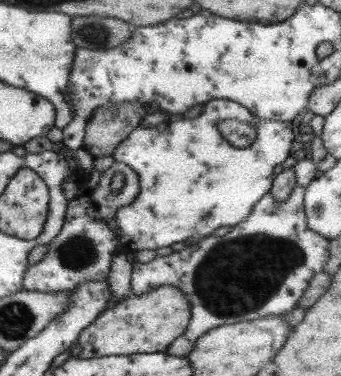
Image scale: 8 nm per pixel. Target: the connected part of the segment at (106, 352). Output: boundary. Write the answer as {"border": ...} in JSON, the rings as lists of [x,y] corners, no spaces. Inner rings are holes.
{"border":[[[159,285],[158,289],[153,289],[144,295],[132,293],[122,301],[112,303],[94,322],[80,332],[78,339],[74,341],[69,350],[72,356],[84,359],[115,356],[116,354],[166,352],[168,346],[186,331],[190,318],[191,307],[188,298],[171,285]]]}

